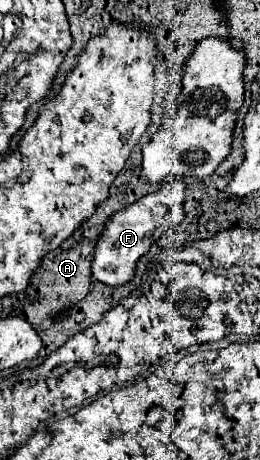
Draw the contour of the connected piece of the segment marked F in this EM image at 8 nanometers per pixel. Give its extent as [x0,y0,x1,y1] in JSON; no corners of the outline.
[92,180,184,286]

